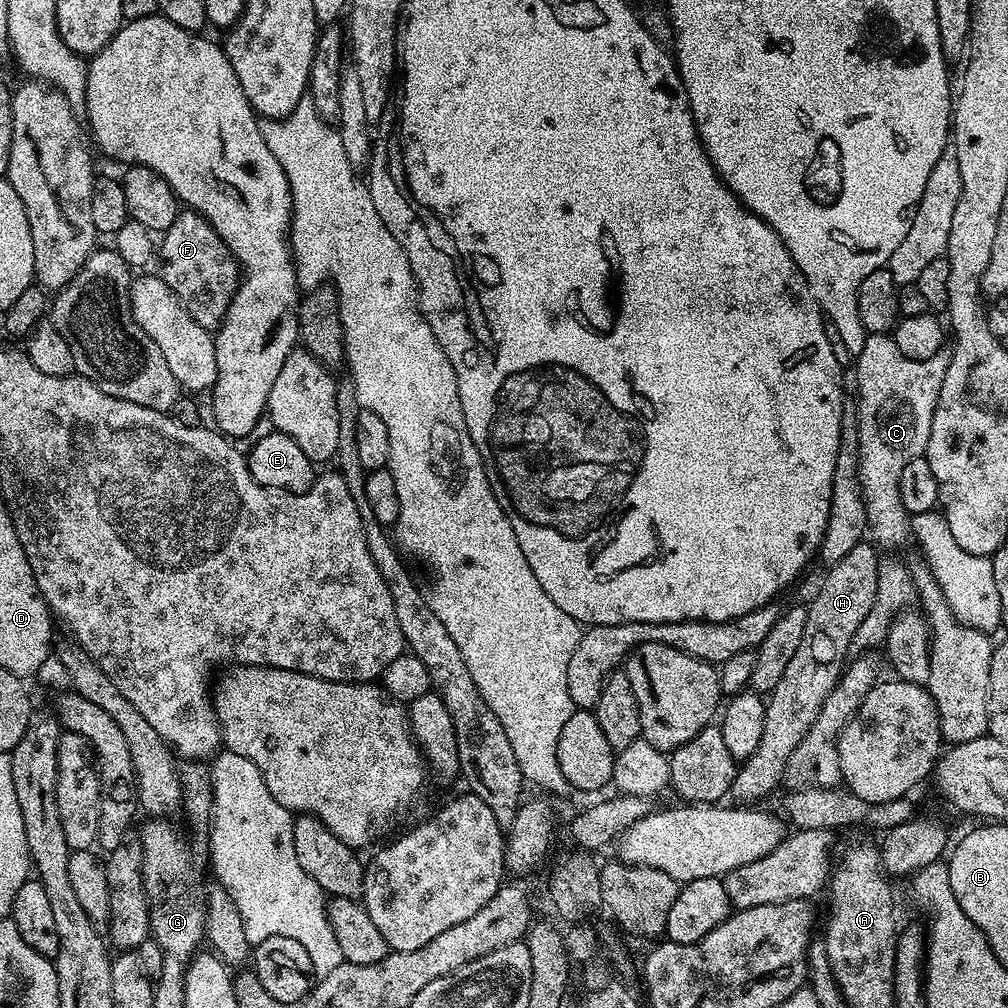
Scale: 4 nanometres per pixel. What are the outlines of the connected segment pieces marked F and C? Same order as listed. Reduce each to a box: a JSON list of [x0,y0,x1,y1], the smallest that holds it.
[[158,210,238,330],[854,334,948,545]]

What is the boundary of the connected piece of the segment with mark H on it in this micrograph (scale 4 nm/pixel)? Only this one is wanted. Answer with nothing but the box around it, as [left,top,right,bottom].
[730,542,882,802]

